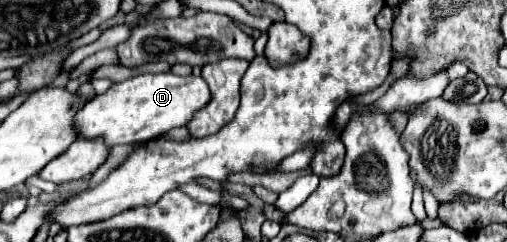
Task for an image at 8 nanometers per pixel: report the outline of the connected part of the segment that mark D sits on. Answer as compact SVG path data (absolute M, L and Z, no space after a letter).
M143 74L113 84L105 94L97 94L75 114L75 132L81 138L103 138L109 148L127 142L149 142L171 128L185 126L193 114L209 102L209 88L203 78L165 74Z

